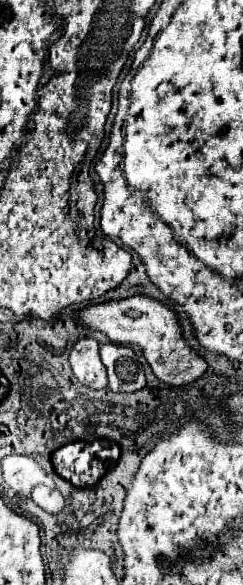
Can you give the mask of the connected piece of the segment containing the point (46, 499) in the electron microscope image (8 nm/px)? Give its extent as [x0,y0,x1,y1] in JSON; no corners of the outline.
[31,485,65,515]

